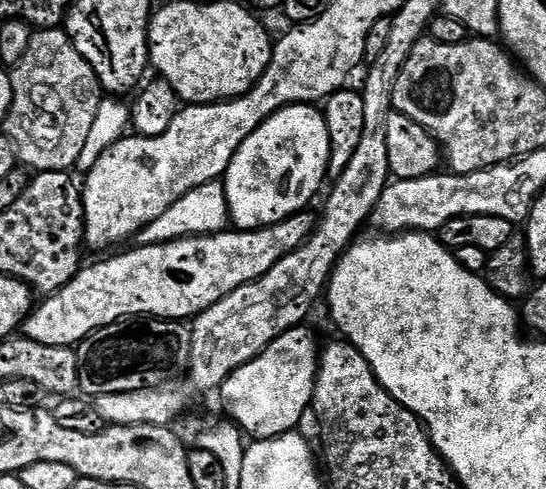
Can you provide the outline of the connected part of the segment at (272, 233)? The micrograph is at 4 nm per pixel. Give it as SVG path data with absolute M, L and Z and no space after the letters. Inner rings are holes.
M303 212L293 214L291 218L285 218L271 226L261 226L258 230L227 228L221 234L195 234L192 238L177 238L171 242L123 249L118 252L123 254L118 254L115 258L106 258L95 266L83 265L78 275L63 290L43 297L31 310L30 317L22 323L21 333L28 340L36 340L36 344L74 348L101 326L121 322L131 316L193 319L212 308L212 304L224 300L224 296L236 292L236 288L260 280L260 276L264 276L280 260L284 260L284 256L304 245L313 234L315 225L315 215Z

